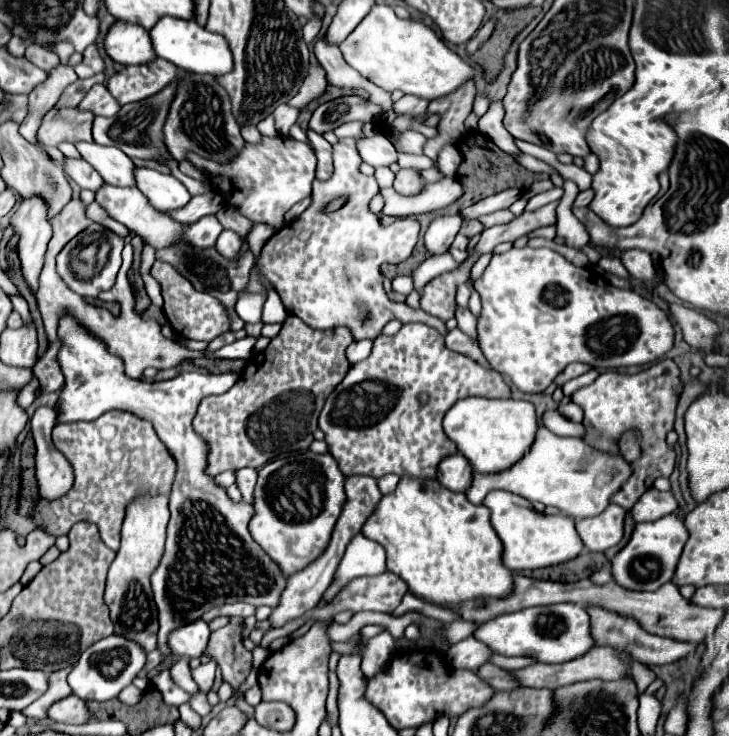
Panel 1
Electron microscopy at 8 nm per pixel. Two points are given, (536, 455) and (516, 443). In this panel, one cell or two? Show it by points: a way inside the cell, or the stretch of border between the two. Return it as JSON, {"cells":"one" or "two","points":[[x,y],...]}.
{"cells":"two","points":[[491,474],[507,470],[508,467],[514,466],[517,460],[523,458],[528,447],[531,447],[532,439],[535,439],[540,423]]}

